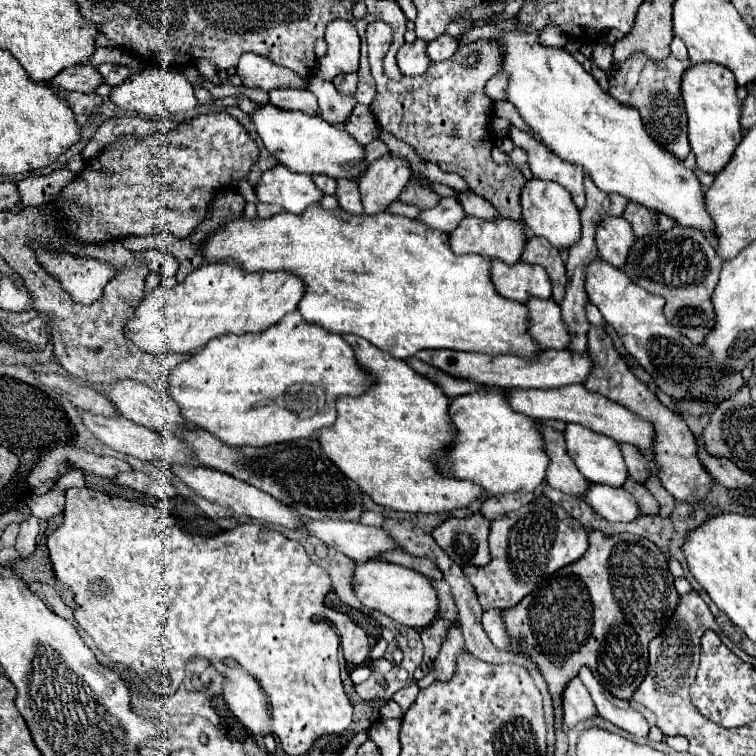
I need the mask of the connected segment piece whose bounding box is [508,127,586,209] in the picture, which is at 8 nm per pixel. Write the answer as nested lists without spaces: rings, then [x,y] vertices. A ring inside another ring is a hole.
[[[510,127],[508,135],[516,147],[524,147],[528,151],[528,163],[538,179],[556,181],[562,187],[566,187],[576,203],[576,207],[584,207],[586,195],[584,195],[584,169],[576,167],[572,163],[564,163],[558,155],[552,155],[542,143],[534,141],[528,133]]]

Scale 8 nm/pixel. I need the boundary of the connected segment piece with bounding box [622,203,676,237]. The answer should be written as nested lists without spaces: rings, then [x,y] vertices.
[[[628,203],[622,217],[632,225],[636,237],[668,231],[668,229],[672,229],[676,225],[674,219],[668,219],[666,215],[662,215],[658,211],[648,211],[638,203]]]

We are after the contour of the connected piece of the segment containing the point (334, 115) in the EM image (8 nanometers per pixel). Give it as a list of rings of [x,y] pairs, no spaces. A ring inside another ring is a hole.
[[[314,77],[310,83],[310,91],[318,97],[320,103],[320,117],[328,123],[346,123],[352,109],[358,105],[358,101],[346,95],[340,95],[332,81],[324,81],[320,77]]]

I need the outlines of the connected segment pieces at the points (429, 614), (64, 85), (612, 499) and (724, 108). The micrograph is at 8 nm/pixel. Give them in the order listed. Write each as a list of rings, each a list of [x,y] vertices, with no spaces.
[[[378,559],[358,563],[354,571],[354,591],[356,591],[356,597],[366,607],[382,611],[390,619],[398,621],[400,625],[406,625],[418,631],[430,627],[438,617],[438,595],[430,579],[426,575],[420,575],[414,569],[408,569],[396,563],[378,561]]]
[[[92,65],[68,67],[50,81],[50,85],[54,85],[60,91],[80,91],[80,93],[92,93],[100,83],[102,77]]]
[[[590,485],[584,501],[608,521],[636,521],[642,511],[638,501],[626,489],[616,489],[608,485]]]
[[[716,63],[692,65],[682,77],[682,97],[688,113],[688,139],[696,155],[696,169],[718,175],[730,161],[736,145],[742,141],[742,105],[736,95],[736,81],[732,71]]]

